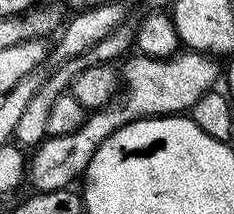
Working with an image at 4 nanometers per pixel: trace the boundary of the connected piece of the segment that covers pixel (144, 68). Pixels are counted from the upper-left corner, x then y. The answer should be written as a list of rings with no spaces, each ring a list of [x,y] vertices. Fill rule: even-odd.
[[[178,51],[171,57],[142,57],[140,55],[129,55],[124,58],[123,66],[119,69],[119,77],[123,82],[123,93],[125,97],[118,96],[101,109],[94,109],[81,122],[81,126],[73,133],[68,133],[62,137],[46,136],[40,145],[32,150],[31,156],[27,161],[27,181],[38,193],[55,191],[56,189],[67,189],[74,184],[73,180],[84,178],[85,168],[91,163],[95,151],[113,134],[125,125],[133,121],[139,121],[147,117],[159,117],[162,115],[181,115],[186,111],[192,110],[198,99],[204,93],[210,92],[217,81],[217,65],[210,54],[194,53],[192,51]]]

